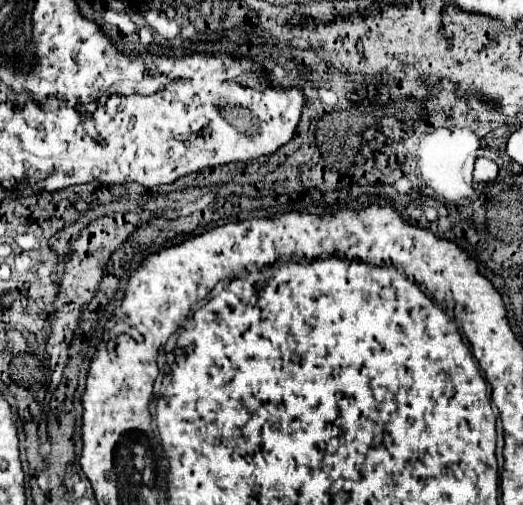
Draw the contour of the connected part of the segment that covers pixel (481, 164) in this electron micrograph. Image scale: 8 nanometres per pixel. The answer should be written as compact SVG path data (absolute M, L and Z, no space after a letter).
M479 157L475 161L475 181L485 181L491 183L491 179L495 179L495 175L499 175L499 167L495 161Z

